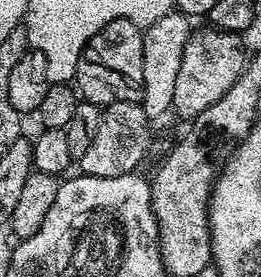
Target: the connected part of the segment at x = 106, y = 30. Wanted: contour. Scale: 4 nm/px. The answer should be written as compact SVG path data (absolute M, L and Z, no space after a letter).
M112 19L84 47L78 60L73 84L81 100L91 101L93 105L105 107L121 101L142 100L144 83L144 43L143 30L128 19Z

